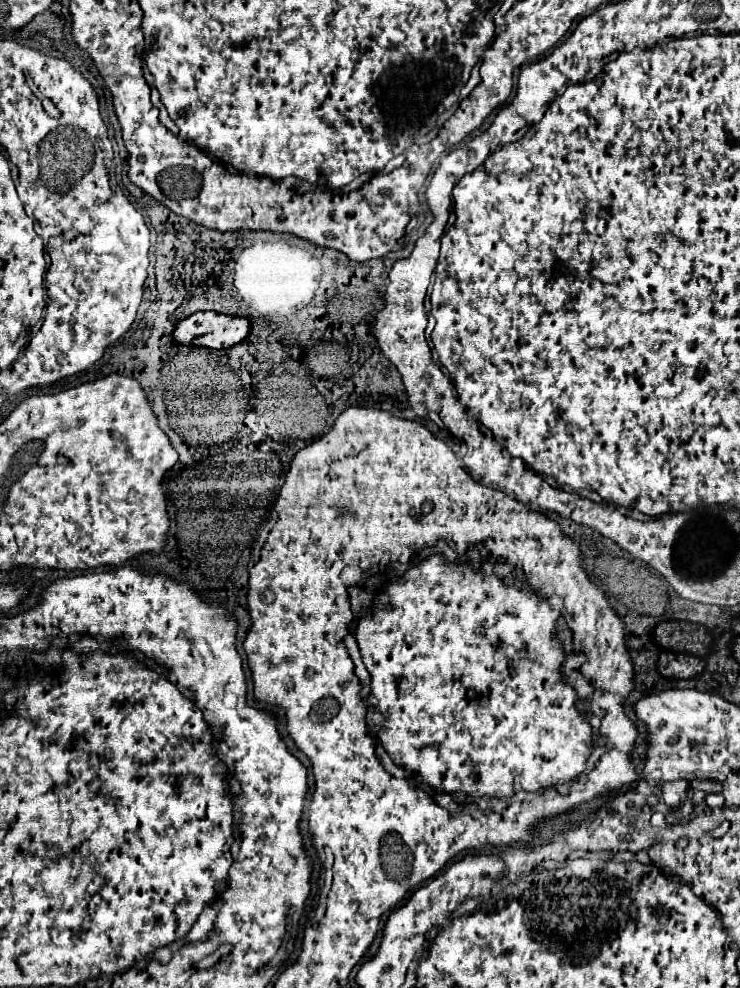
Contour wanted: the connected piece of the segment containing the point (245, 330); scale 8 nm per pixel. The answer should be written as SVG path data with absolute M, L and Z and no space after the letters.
M195 312L177 322L173 330L173 342L221 350L239 344L249 334L249 326L251 324L247 318L225 316L217 312Z

